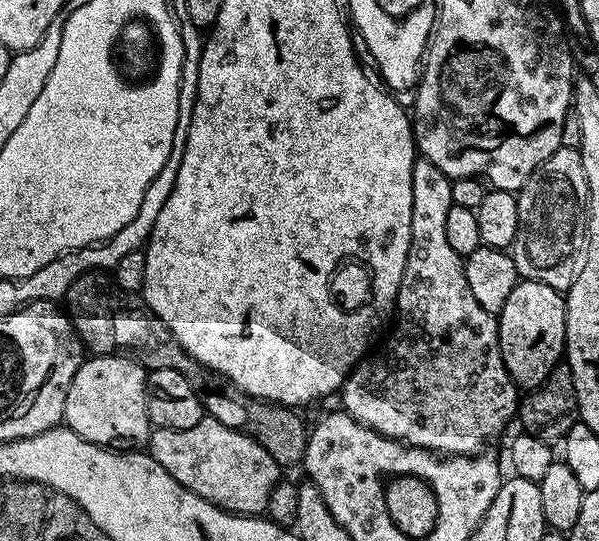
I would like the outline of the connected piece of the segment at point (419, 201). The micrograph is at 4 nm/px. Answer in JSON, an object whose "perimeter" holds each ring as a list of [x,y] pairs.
{"perimeter":[[[415,157],[412,168],[412,232],[408,244],[408,260],[404,260],[404,276],[400,280],[398,301],[396,303],[396,319],[398,327],[390,338],[390,343],[379,354],[371,353],[368,361],[363,360],[351,370],[346,382],[342,385],[340,399],[341,409],[351,414],[360,424],[372,428],[376,433],[383,434],[385,438],[395,438],[408,446],[419,446],[421,450],[433,450],[439,456],[473,456],[483,449],[485,442],[490,442],[506,425],[515,421],[520,401],[519,387],[510,379],[508,368],[504,364],[504,356],[500,352],[498,343],[498,319],[493,314],[484,312],[480,304],[476,304],[476,296],[472,296],[472,288],[468,288],[468,280],[464,276],[464,258],[448,245],[447,225],[448,208],[454,206],[452,200],[452,180],[436,164],[432,164],[424,157]]]}

